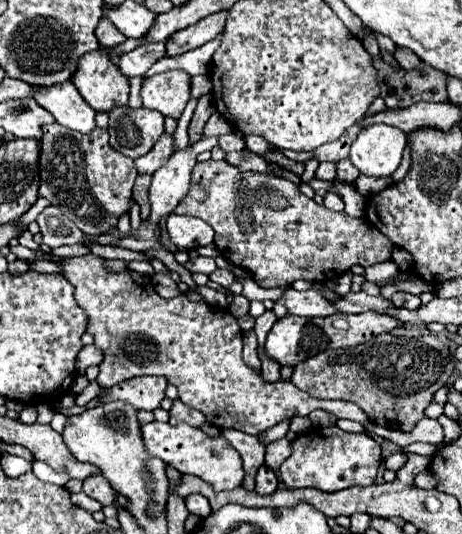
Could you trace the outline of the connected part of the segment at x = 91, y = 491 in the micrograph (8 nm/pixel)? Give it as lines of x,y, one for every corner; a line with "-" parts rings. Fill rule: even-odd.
90,475
90,479
84,479
82,491
84,491
86,495
90,495
92,499
100,501
102,505
114,505
112,499
116,497
116,493
112,491
110,483
108,483
102,475

